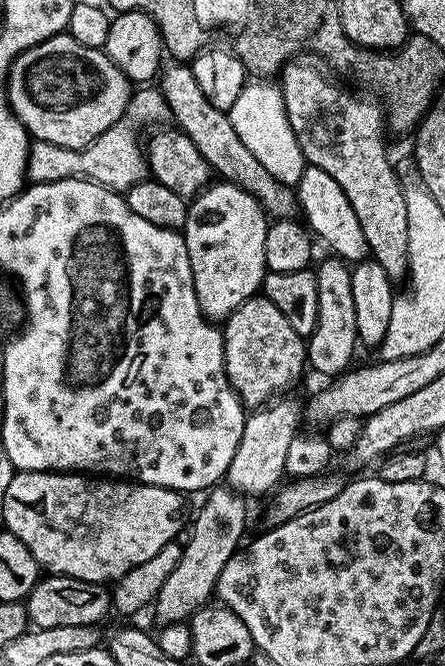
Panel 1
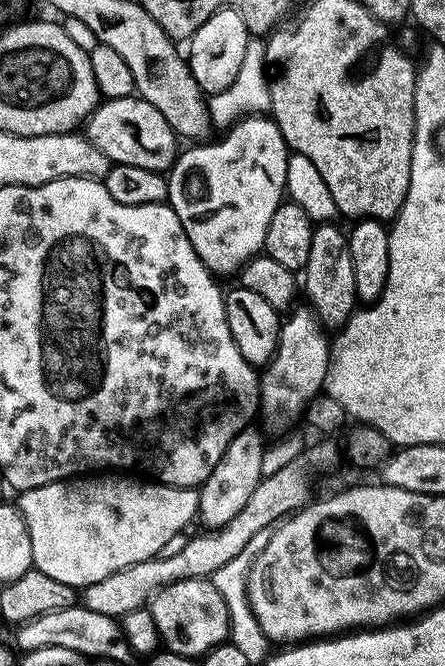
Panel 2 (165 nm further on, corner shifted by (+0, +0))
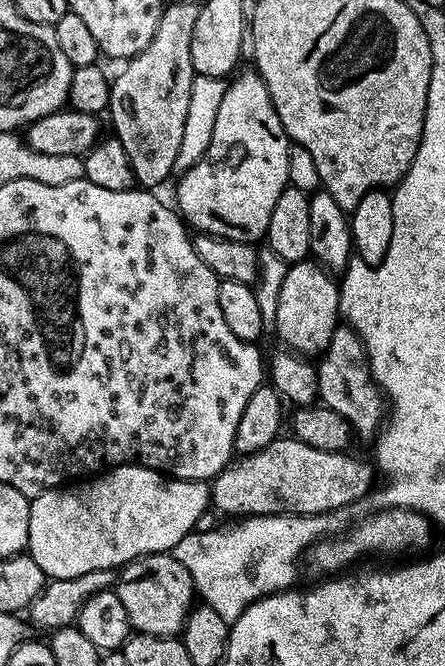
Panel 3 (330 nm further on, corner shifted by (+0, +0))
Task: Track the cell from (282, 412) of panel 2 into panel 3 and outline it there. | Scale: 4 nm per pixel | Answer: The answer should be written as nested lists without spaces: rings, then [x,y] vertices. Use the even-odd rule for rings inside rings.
[[[309,258],[288,264],[278,297],[278,312],[274,332],[280,335],[281,345],[301,356],[316,358],[330,346],[330,338],[341,323],[340,285],[328,269]]]

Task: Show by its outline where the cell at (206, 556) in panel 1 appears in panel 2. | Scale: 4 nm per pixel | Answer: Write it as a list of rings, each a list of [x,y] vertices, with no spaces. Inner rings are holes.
[[[249,426],[234,434],[230,446],[226,446],[226,454],[218,458],[218,466],[210,470],[210,478],[206,478],[206,482],[198,489],[200,494],[198,520],[199,523],[204,523],[201,525],[205,529],[220,528],[226,522],[230,522],[230,518],[234,518],[234,514],[238,514],[238,510],[246,506],[250,494],[254,494],[254,486],[258,486],[260,477],[263,476],[262,456],[266,447],[266,436],[259,427],[256,427],[257,429],[255,427]]]

